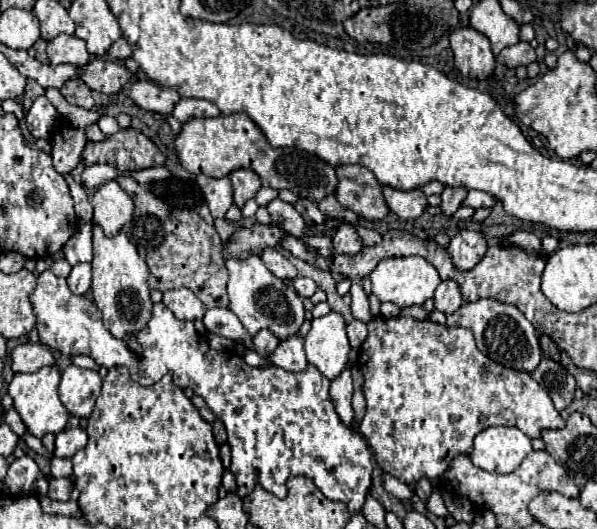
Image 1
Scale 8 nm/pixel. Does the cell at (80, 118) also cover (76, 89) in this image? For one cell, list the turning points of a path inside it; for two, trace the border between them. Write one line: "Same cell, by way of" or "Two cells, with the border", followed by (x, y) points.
Two cells, with the border (59, 88), (61, 95), (70, 104), (86, 110), (92, 110)

